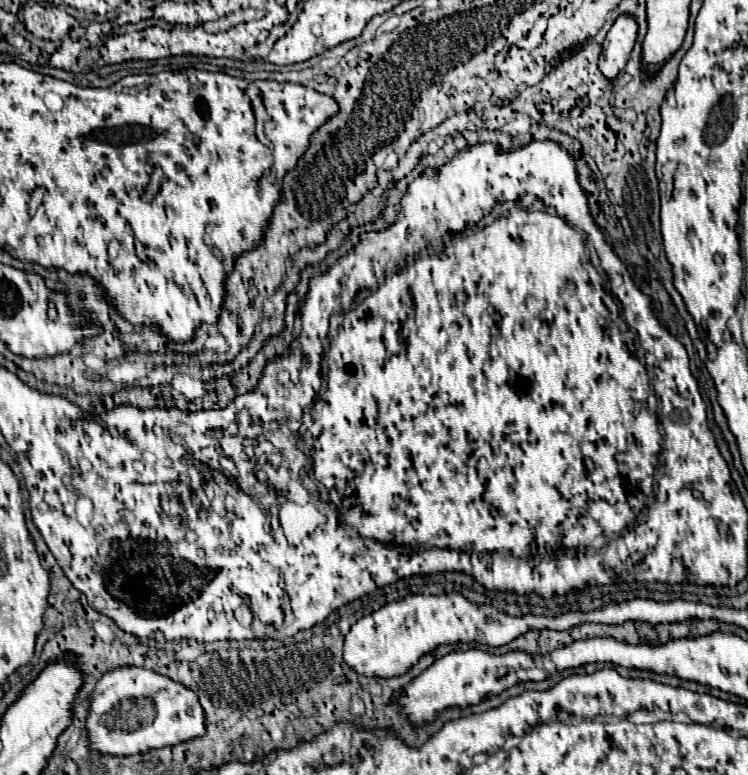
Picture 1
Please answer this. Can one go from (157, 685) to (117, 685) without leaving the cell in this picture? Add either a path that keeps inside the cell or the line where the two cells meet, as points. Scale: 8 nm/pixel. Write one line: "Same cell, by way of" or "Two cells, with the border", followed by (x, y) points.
Same cell, by way of (151, 689)

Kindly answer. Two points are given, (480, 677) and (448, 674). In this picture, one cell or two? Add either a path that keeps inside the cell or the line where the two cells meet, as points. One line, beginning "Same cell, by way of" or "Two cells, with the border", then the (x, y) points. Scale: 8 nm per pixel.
Same cell, by way of (459, 678)

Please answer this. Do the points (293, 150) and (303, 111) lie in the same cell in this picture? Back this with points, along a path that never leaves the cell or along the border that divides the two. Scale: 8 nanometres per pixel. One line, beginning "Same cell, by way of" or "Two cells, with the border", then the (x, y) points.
Same cell, by way of (312, 127)

